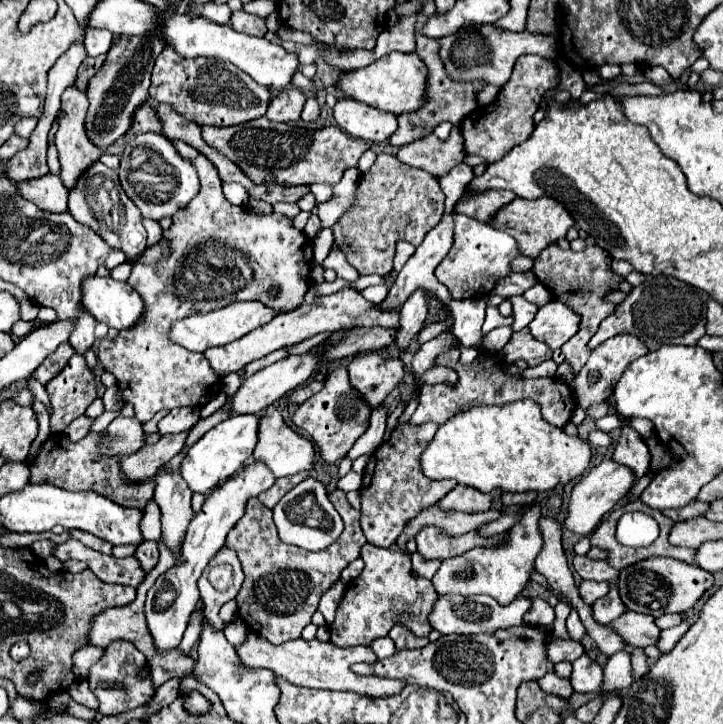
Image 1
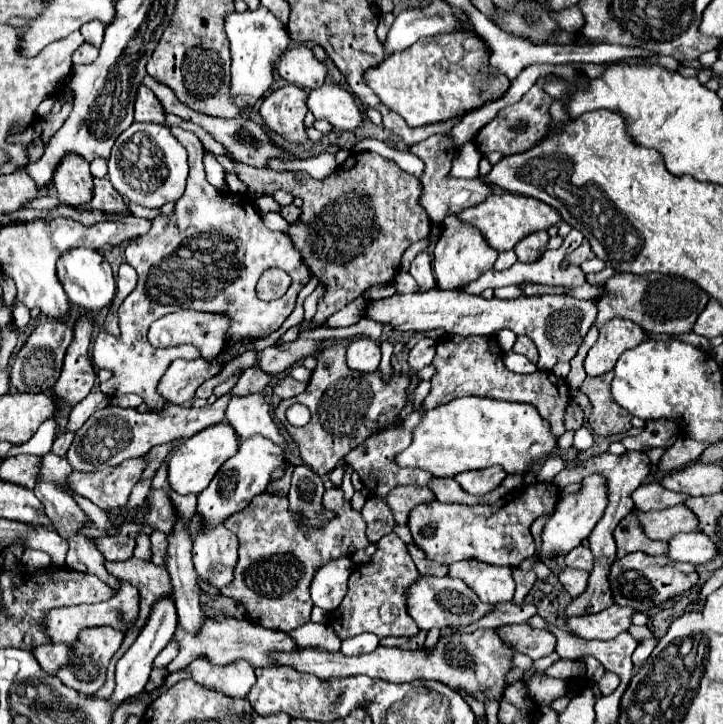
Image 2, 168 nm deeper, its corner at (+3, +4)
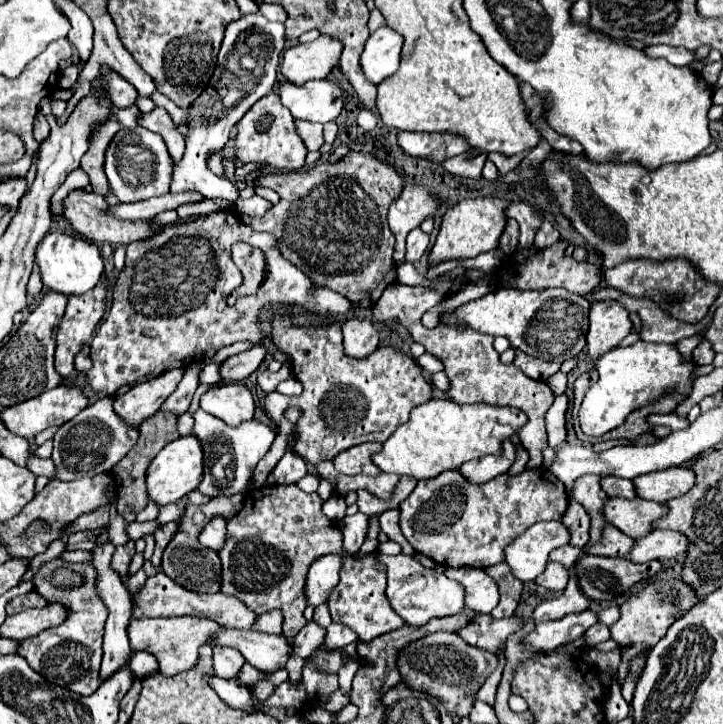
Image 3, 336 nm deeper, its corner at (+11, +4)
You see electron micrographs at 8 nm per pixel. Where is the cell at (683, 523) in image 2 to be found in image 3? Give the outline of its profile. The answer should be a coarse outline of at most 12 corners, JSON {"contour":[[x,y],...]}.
{"contour":[[608,498],[602,516],[630,538],[652,530],[664,504]]}

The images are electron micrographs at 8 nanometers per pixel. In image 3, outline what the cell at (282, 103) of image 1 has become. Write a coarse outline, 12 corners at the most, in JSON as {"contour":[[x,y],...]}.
{"contour":[[276,94],[236,124],[242,162],[300,170],[308,154]]}

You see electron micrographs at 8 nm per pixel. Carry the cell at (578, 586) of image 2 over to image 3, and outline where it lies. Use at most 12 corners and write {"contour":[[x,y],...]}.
{"contour":[[548,562],[534,582],[548,590],[564,590],[568,568]]}

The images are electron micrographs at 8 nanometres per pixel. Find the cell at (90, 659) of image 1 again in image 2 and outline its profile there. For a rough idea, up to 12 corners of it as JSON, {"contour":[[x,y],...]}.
{"contour":[[70,644],[36,648],[36,660],[52,676],[70,664]]}

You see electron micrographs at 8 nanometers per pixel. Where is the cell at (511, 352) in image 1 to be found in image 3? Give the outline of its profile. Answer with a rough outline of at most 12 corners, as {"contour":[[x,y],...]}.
{"contour":[[516,350],[514,366],[532,380],[548,380],[560,362]]}

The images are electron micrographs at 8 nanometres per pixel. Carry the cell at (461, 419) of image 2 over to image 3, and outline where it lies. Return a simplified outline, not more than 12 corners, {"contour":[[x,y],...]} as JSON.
{"contour":[[434,398],[372,462],[436,478],[500,454],[524,412]]}

